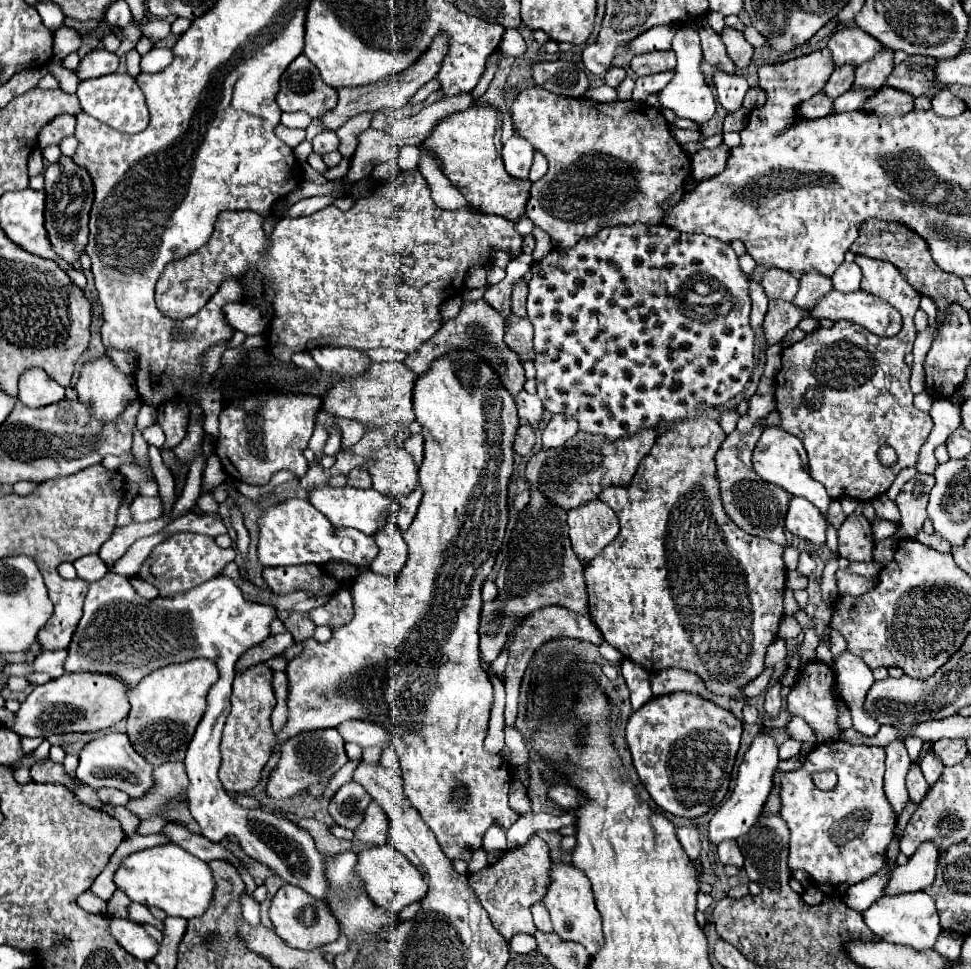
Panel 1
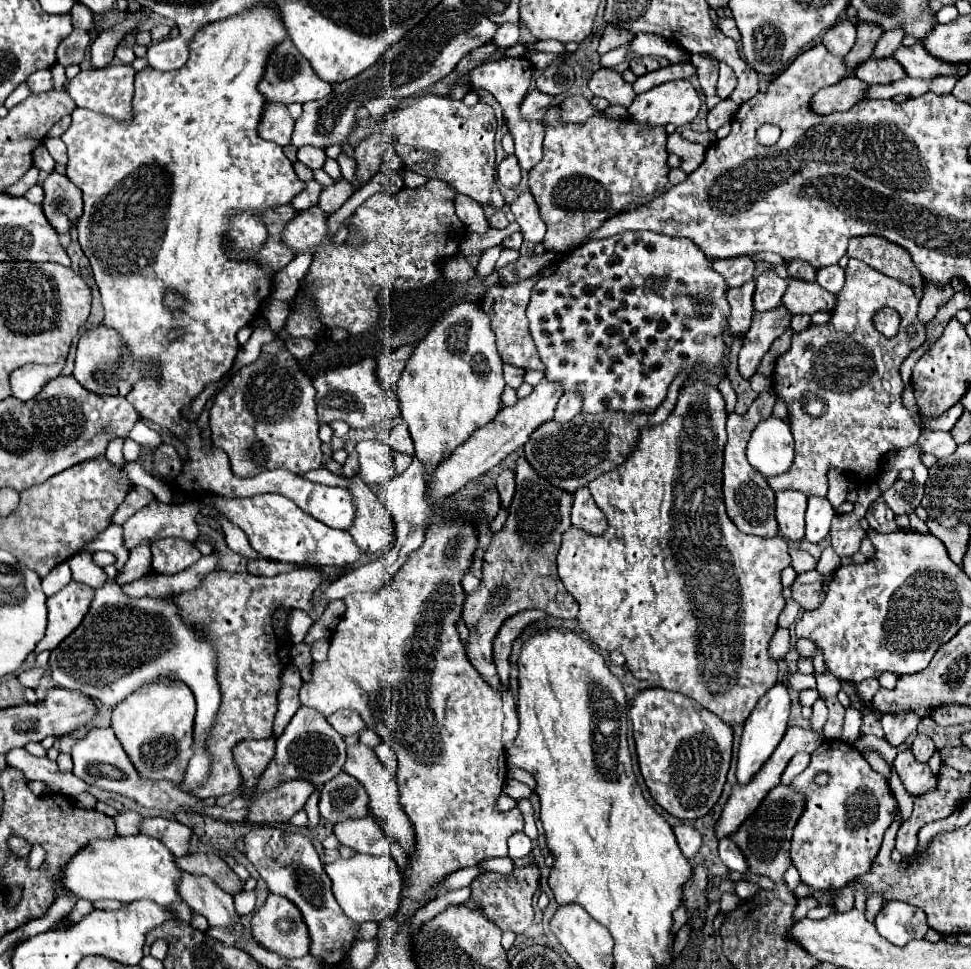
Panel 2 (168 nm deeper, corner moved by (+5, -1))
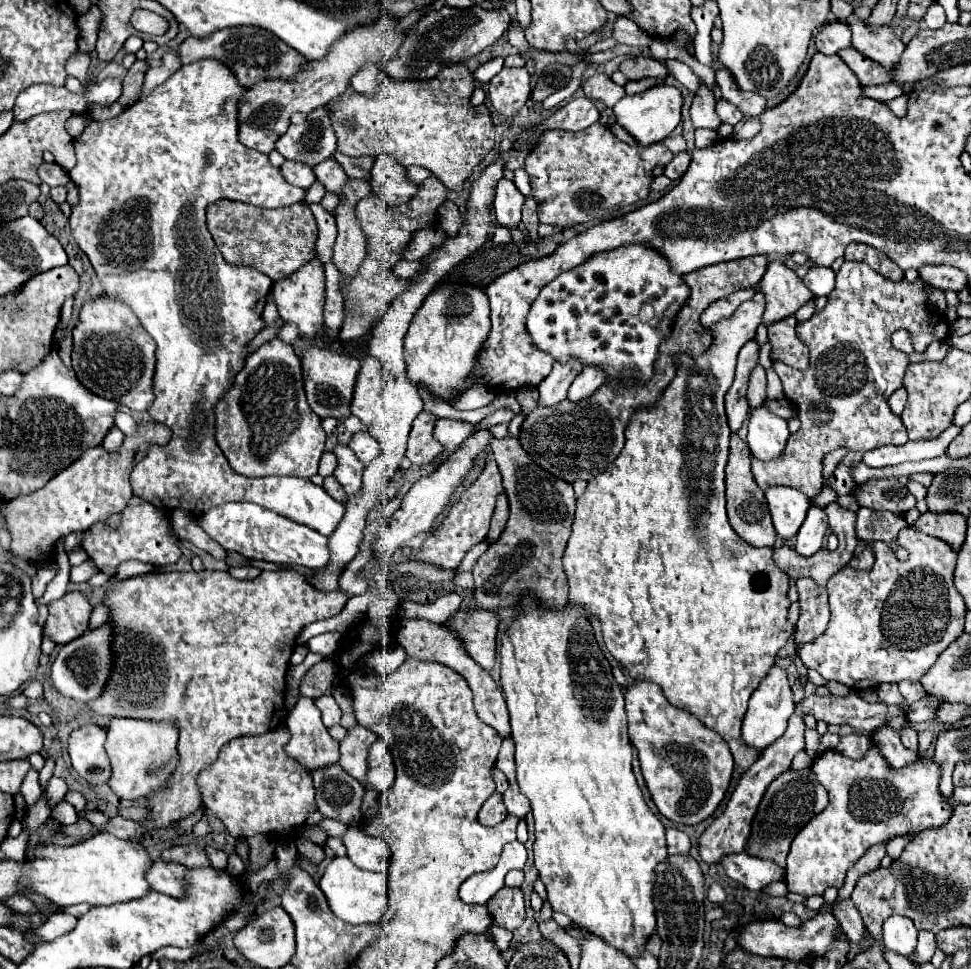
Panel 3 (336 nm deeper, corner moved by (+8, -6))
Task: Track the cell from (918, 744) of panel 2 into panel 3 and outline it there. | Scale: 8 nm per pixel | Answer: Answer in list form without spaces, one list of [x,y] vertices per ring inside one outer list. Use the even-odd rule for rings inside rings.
[[[902,726],[900,728],[900,738],[902,738],[902,744],[910,750],[918,750],[918,738],[916,738],[916,730],[912,730],[910,726]]]

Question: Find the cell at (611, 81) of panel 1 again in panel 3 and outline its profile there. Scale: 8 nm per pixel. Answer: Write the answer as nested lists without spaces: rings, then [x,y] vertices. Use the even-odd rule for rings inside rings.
[[[592,74],[582,82],[582,92],[590,100],[602,100],[608,108],[612,108],[624,94],[622,86],[614,84],[606,74]]]

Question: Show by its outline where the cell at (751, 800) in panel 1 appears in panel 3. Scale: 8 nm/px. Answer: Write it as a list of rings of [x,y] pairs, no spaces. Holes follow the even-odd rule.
[[[772,666],[748,702],[748,712],[742,724],[744,742],[752,748],[764,750],[768,744],[772,744],[776,738],[784,734],[786,722],[792,712],[794,712],[794,700],[792,700],[792,690],[788,684],[786,670],[782,670],[780,666]]]

